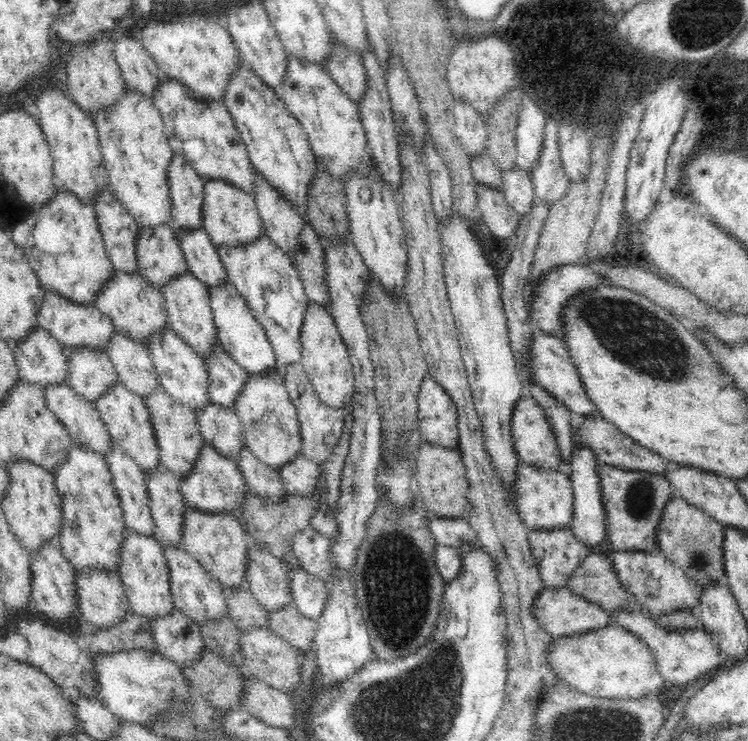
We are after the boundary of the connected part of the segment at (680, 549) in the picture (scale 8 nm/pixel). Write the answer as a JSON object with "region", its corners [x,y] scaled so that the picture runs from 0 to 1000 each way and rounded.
{"region":[[[902,668],[888,683],[882,707],[877,710],[877,734],[881,745],[896,758],[912,765],[920,781],[933,791],[944,788],[973,789],[968,771],[968,709],[944,694],[939,687]]]}

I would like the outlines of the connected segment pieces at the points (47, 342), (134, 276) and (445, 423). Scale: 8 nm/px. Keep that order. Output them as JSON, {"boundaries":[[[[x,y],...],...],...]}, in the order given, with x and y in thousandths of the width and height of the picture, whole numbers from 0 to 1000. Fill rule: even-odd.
{"boundaries":[[[[51,441],[29,462],[9,462],[15,464],[28,513],[47,518],[57,528],[61,521],[91,514],[90,470],[64,447]]],[[[152,364],[152,372],[130,398],[127,409],[127,416],[134,424],[150,432],[155,448],[167,448],[168,453],[194,464],[197,464],[198,453],[219,447],[226,440],[219,397],[184,366]]],[[[572,502],[559,529],[559,567],[563,591],[570,598],[611,606],[614,596],[612,557],[596,525]]]]}

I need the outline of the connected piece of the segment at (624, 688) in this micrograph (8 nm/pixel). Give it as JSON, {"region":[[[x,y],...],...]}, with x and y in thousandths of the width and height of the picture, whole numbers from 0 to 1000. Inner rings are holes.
{"region":[[[818,842],[767,858],[742,861],[733,880],[733,897],[754,927],[817,943],[876,939],[888,926],[880,895],[869,873],[837,846]]]}

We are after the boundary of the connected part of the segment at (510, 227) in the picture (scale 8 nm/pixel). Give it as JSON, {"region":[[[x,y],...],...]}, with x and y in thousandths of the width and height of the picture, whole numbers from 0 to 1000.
{"region":[[[639,247],[639,279],[644,283],[644,297],[654,305],[656,314],[678,327],[686,327],[690,320],[695,290],[676,273],[671,258],[660,256],[648,248]]]}

